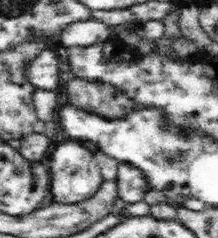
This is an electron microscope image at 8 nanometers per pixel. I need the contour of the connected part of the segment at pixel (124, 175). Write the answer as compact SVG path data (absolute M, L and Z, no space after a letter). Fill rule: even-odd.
M120 162L115 177L119 197L127 203L137 203L143 201L147 193L152 193L153 186L149 178L143 174L143 170L133 166L129 162Z

